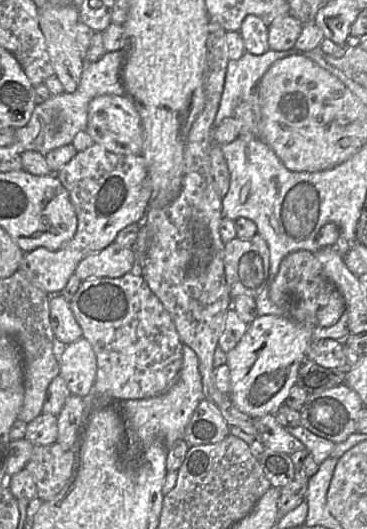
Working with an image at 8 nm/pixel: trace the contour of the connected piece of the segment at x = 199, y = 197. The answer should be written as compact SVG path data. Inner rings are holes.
M210 20L204 72L205 103L190 129L185 145L182 187L177 196L164 207L148 208L144 217L144 226L148 229L148 250L137 272L170 314L183 344L197 354L205 398L218 408L229 426L237 426L257 439L258 430L254 420L241 412L229 394L216 387L214 380L214 352L225 326L226 314L232 307L224 268L225 243L219 231L223 217L222 197L213 179L210 162L214 119L230 61L225 52L226 32L221 25Z

